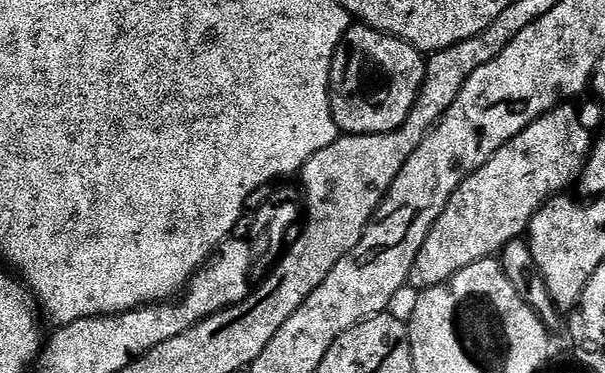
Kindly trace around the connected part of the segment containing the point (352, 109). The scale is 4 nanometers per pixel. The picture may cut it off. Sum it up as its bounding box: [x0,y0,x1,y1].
[331,22,426,135]

